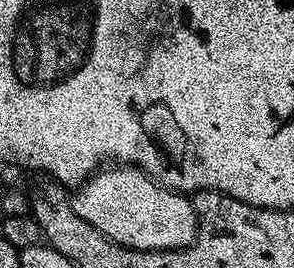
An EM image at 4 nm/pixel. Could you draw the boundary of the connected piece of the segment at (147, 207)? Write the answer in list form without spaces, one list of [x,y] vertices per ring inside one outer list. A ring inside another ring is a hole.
[[[137,166],[99,170],[75,193],[71,205],[76,213],[118,245],[136,250],[185,249],[198,236],[193,202],[185,194],[164,188]]]

